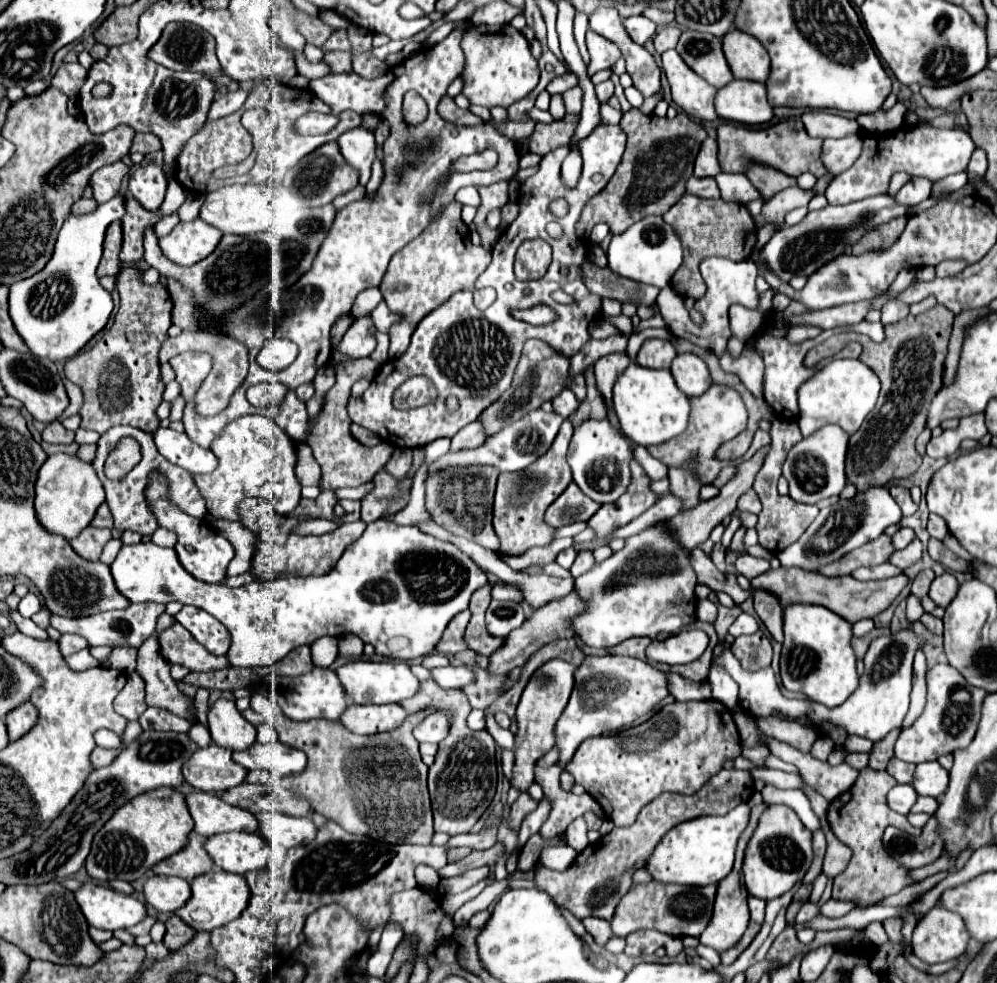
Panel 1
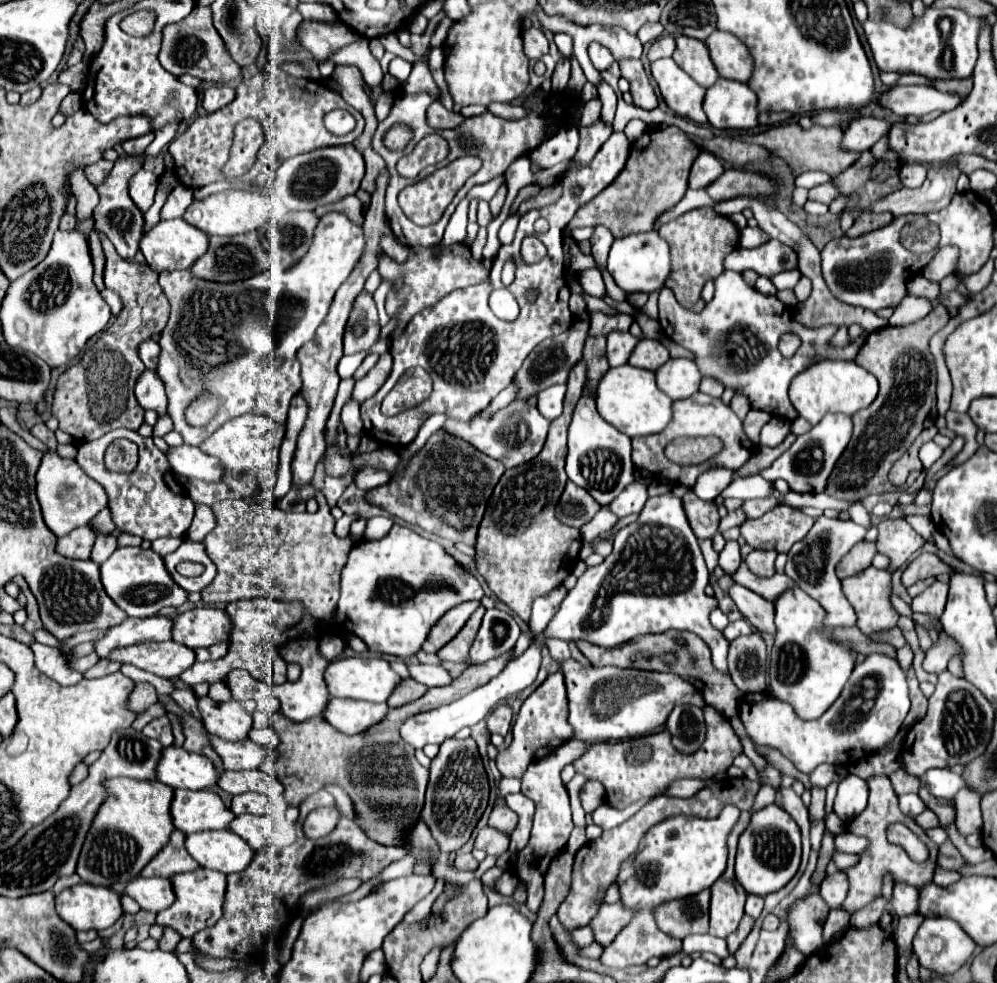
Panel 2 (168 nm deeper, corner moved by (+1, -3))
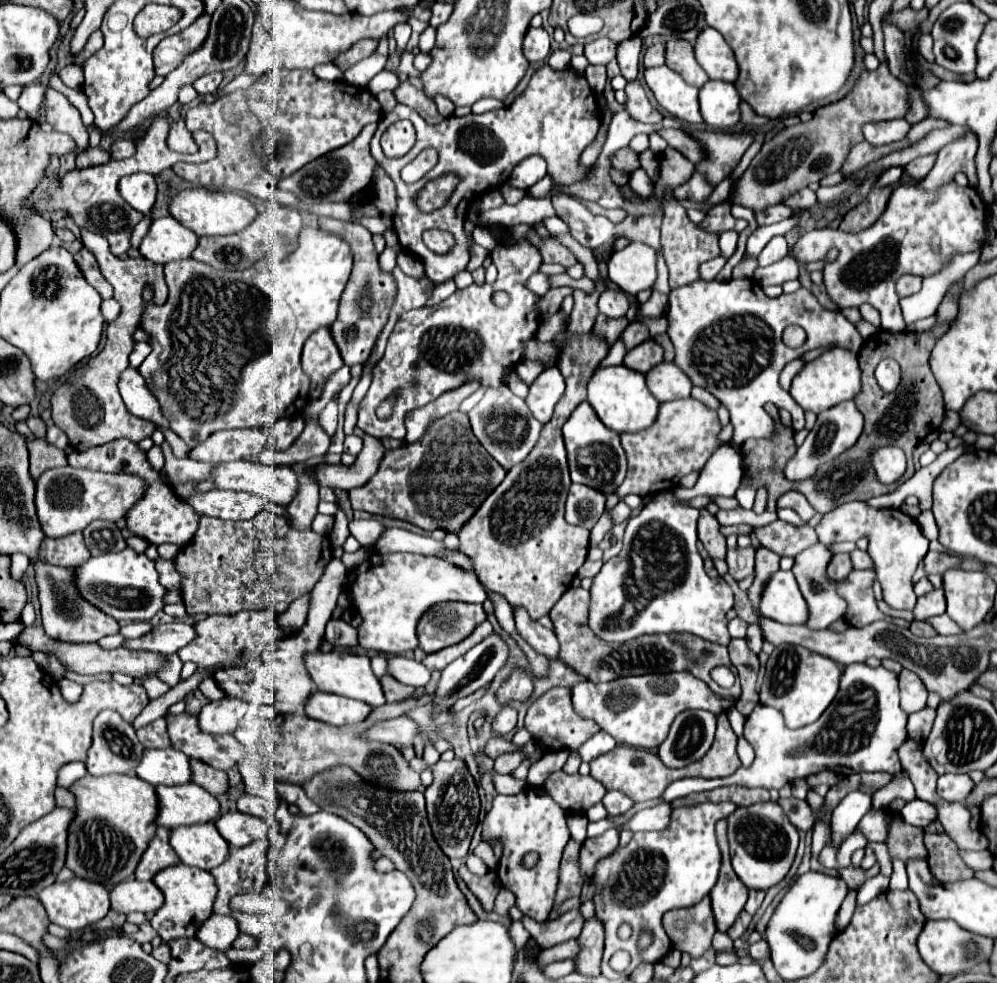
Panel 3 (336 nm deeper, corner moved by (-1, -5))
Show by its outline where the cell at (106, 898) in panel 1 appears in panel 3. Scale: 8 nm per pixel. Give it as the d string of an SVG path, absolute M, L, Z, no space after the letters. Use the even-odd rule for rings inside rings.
M72 878L68 882L54 882L52 886L44 888L40 894L36 894L36 898L46 908L50 922L54 922L66 930L82 930L82 928L98 922L100 918L104 918L106 912L110 910L108 890L96 882L88 882L82 878Z

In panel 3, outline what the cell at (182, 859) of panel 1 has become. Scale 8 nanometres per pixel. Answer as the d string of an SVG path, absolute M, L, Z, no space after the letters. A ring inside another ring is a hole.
M158 826L152 842L148 844L134 876L136 880L152 880L156 872L168 868L168 866L174 866L178 864L180 860L176 858L176 852L172 850L172 846L168 844L168 834L170 830L164 828L164 826Z

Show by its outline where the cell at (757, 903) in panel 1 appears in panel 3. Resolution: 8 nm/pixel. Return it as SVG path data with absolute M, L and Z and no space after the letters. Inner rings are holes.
M750 890L750 896L748 896L748 902L746 902L744 910L748 914L754 914L760 908L762 900L764 900L764 890Z

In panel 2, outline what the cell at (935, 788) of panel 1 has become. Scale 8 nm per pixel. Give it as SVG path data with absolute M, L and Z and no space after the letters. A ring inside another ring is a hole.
M930 770L924 774L926 780L926 788L932 796L936 798L954 798L958 794L958 790L964 786L964 780L950 772L950 770Z

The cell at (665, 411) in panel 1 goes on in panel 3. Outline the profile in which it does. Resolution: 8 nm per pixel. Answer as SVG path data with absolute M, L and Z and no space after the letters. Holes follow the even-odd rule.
M626 366L598 368L588 382L588 404L594 408L598 418L614 432L640 432L648 428L658 414L660 402L646 388L646 378Z

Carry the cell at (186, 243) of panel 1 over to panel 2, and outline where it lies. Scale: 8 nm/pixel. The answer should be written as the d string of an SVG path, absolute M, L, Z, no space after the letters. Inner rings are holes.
M176 218L176 220L162 220L158 222L148 234L142 236L140 240L140 250L148 262L150 268L154 268L156 272L164 272L164 270L182 270L182 268L190 268L194 264L194 260L198 260L198 256L202 256L208 248L208 236L190 226L186 220Z

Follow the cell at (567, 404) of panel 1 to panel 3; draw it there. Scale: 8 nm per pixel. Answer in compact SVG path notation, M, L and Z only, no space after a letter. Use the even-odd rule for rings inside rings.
M556 366L546 368L532 382L530 392L526 396L526 404L532 412L532 416L536 416L542 424L546 424L552 418L552 410L562 394L564 394L564 378L562 378L560 370Z

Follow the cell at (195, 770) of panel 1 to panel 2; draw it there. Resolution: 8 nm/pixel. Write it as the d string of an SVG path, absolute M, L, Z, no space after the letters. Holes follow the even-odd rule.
M170 746L158 764L158 780L174 790L210 790L216 788L220 772L214 770L214 764L206 756Z

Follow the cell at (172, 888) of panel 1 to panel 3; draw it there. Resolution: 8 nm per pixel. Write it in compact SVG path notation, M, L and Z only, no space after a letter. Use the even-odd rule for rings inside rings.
M126 880L110 890L110 908L120 914L156 912L164 902L162 892L154 882Z

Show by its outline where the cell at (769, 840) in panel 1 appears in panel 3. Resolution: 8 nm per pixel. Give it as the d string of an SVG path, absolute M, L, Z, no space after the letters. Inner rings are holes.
M760 802L736 808L726 820L732 868L746 888L768 890L778 884L788 874L798 848L798 830L790 824L782 808L776 802Z

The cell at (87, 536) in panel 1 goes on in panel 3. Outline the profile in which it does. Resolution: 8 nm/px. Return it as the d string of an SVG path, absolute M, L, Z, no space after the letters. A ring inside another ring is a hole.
M82 532L64 536L64 538L44 538L40 546L40 560L54 566L76 568L90 558L90 552L84 544Z

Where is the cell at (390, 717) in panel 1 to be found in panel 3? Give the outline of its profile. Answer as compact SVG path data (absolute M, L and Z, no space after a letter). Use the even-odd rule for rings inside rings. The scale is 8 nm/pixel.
M316 690L310 694L310 698L304 702L304 714L308 718L332 724L332 726L346 726L346 724L358 724L370 714L372 706L360 700L344 698L338 694L328 694Z

